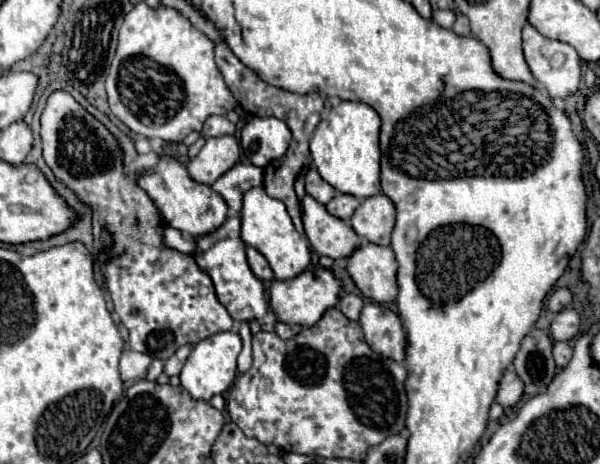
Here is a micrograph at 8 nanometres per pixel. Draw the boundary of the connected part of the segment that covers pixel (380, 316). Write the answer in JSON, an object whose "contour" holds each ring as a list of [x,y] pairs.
{"contour":[[[365,303],[361,309],[359,325],[363,329],[365,341],[369,343],[369,347],[373,347],[373,351],[397,363],[403,363],[407,337],[397,313],[393,313],[385,305]]]}

